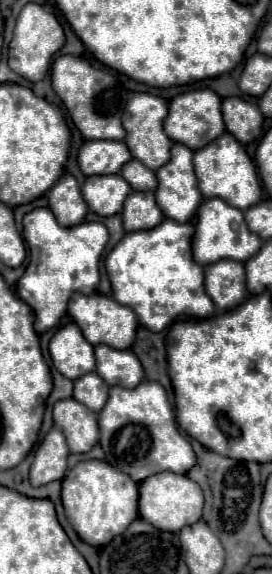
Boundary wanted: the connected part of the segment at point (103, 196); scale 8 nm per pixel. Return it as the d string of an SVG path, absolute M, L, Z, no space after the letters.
M119 175L87 177L81 187L87 207L101 217L111 217L111 215L121 213L123 201L129 191L131 187Z

